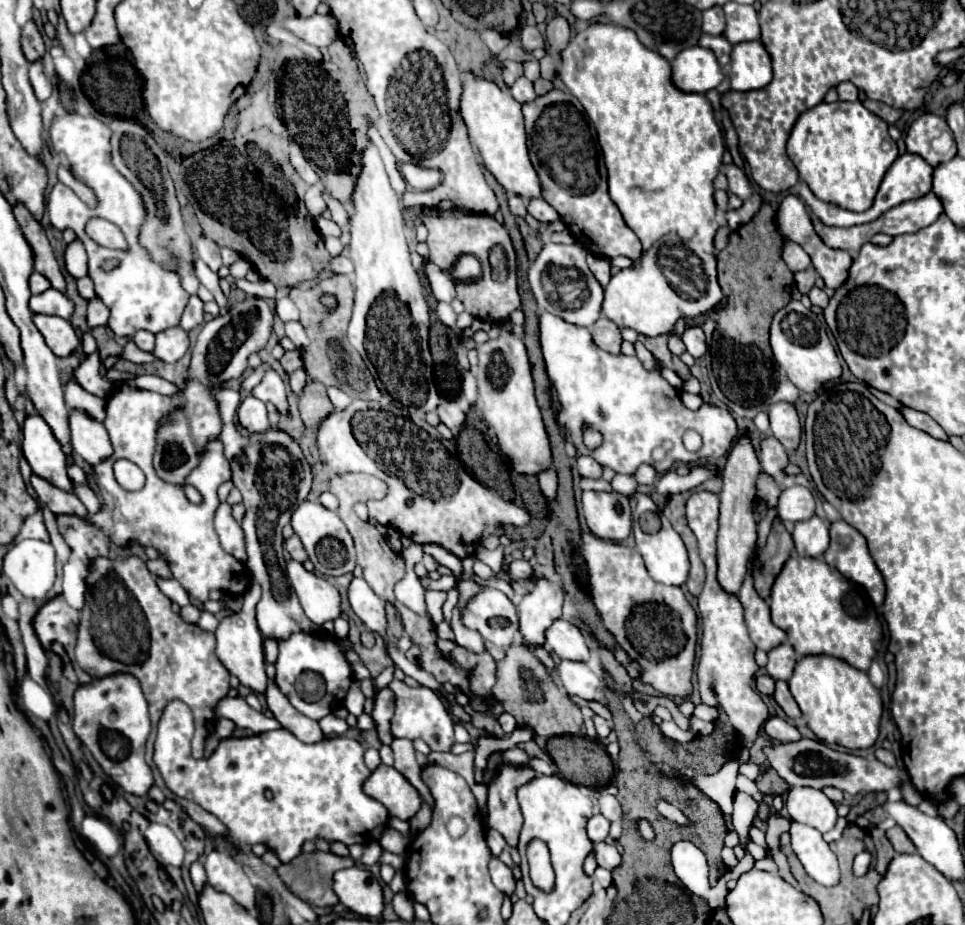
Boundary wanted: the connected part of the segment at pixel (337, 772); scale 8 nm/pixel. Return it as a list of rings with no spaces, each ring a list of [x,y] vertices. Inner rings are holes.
[[[172,700],[160,720],[158,738],[154,744],[154,762],[166,786],[176,796],[192,800],[210,814],[218,816],[228,832],[234,834],[234,840],[238,844],[266,844],[266,848],[272,850],[284,864],[302,852],[302,844],[306,840],[322,838],[326,842],[344,842],[346,846],[370,844],[376,842],[388,828],[388,810],[374,798],[366,796],[362,790],[362,784],[370,776],[370,770],[364,764],[364,748],[358,740],[338,736],[330,740],[324,738],[316,744],[304,744],[292,732],[280,728],[246,738],[224,738],[210,758],[194,760],[191,756],[194,730],[194,718],[189,707],[180,700]],[[266,788],[272,790],[272,800],[264,798]]]

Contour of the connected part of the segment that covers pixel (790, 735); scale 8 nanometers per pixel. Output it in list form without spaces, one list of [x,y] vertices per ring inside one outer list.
[[[780,716],[768,718],[766,724],[764,724],[764,732],[766,732],[772,740],[782,742],[782,744],[786,744],[786,742],[796,742],[796,740],[802,738],[800,732],[798,732],[792,724],[784,722]]]

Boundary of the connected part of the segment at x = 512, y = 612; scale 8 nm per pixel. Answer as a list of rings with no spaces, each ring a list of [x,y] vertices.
[[[484,588],[462,610],[462,622],[478,630],[482,638],[498,648],[508,648],[518,632],[518,614],[514,602],[496,588]]]

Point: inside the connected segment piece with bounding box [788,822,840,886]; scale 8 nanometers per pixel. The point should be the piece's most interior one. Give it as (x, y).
(820, 863)

